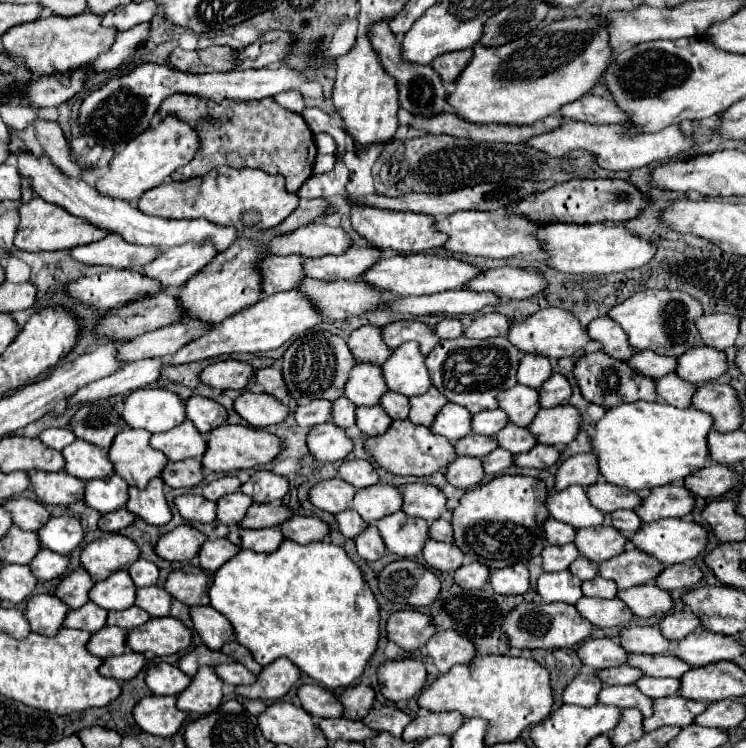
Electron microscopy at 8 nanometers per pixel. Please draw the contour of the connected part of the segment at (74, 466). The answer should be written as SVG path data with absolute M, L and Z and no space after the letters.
M76 440L70 446L62 450L62 456L66 458L66 472L82 478L108 478L114 474L114 466L110 464L108 450L100 450L98 446L92 446L84 440Z

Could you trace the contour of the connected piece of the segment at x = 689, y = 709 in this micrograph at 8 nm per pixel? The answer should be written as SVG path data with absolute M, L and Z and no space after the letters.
M666 696L654 700L654 714L644 720L644 730L652 732L662 726L688 726L694 718L708 708L708 702L688 700L682 696Z

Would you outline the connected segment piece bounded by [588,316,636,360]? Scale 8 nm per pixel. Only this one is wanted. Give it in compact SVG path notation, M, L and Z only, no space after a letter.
M608 316L592 320L588 324L588 334L592 336L592 340L602 342L606 354L610 354L610 356L614 356L618 360L626 360L636 352L636 350L632 350L624 330Z

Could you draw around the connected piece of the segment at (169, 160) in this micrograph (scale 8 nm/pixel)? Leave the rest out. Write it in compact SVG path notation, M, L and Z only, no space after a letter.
M166 116L154 128L148 128L134 140L130 140L108 164L108 172L96 178L96 190L104 196L120 198L120 200L134 200L140 198L146 190L160 186L162 182L170 180L170 174L188 164L198 150L198 136L196 130L176 116Z

